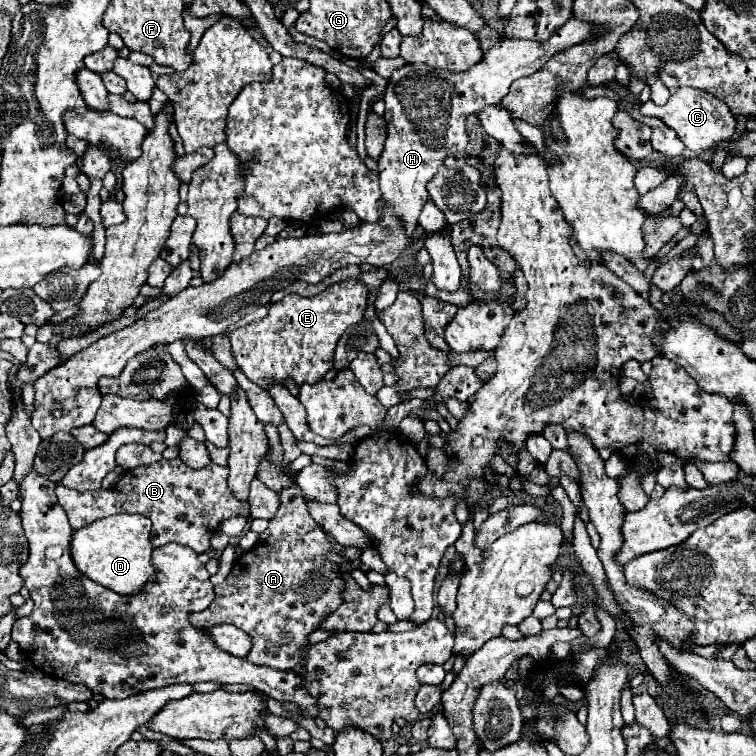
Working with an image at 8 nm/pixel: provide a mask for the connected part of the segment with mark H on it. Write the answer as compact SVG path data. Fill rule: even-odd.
M569 19L545 43L505 39L501 45L491 47L483 55L481 63L463 73L431 69L423 63L403 65L401 69L393 71L385 89L383 117L387 123L387 141L377 161L379 183L385 201L385 211L381 215L383 225L393 227L393 219L399 217L407 233L411 233L429 197L425 185L429 183L429 179L433 179L433 175L445 163L447 157L463 153L469 143L465 119L487 105L497 105L507 95L515 79L535 73L555 53L565 51L567 47L581 43L585 39L591 39L595 33L597 31L593 29L593 25L583 23L579 19Z

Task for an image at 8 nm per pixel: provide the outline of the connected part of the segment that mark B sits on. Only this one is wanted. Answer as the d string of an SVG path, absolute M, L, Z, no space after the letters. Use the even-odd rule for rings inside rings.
M181 459L157 461L151 465L141 465L129 469L123 479L111 489L99 491L73 491L65 485L55 487L55 495L65 509L73 529L85 527L95 519L115 515L115 513L139 513L153 521L151 543L153 547L163 547L165 543L183 543L197 553L209 551L209 539L217 531L223 519L245 515L249 517L249 505L239 503L227 489L227 467L215 463L203 469L189 469Z

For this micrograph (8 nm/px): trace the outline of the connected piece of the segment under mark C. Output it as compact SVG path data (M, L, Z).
M679 87L665 105L655 105L653 101L641 103L639 111L649 117L659 117L663 123L667 123L679 139L685 143L687 149L701 153L701 151L711 151L717 141L727 141L733 137L737 121L731 115L729 107L721 103L715 95L709 95L707 91L693 91L693 87Z

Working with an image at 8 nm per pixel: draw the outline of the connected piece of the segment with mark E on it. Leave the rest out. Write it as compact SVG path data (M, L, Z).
M353 279L329 285L315 297L301 297L297 293L285 295L269 307L265 319L239 327L229 335L239 369L263 389L271 383L271 379L283 383L287 377L291 377L297 385L319 383L331 369L333 351L343 331L363 319L367 297L369 291L365 285Z

